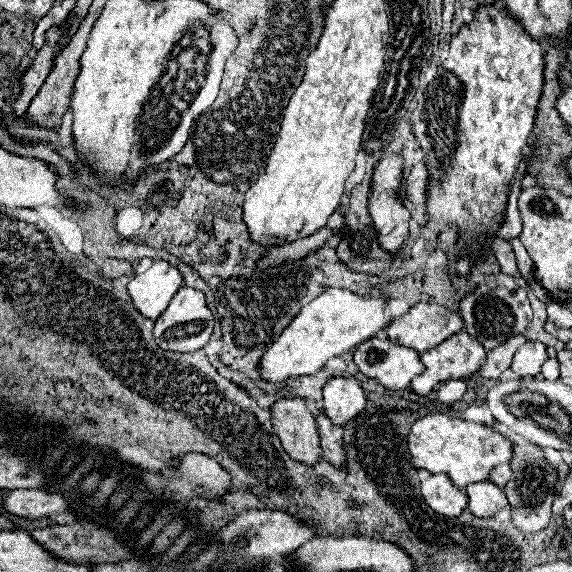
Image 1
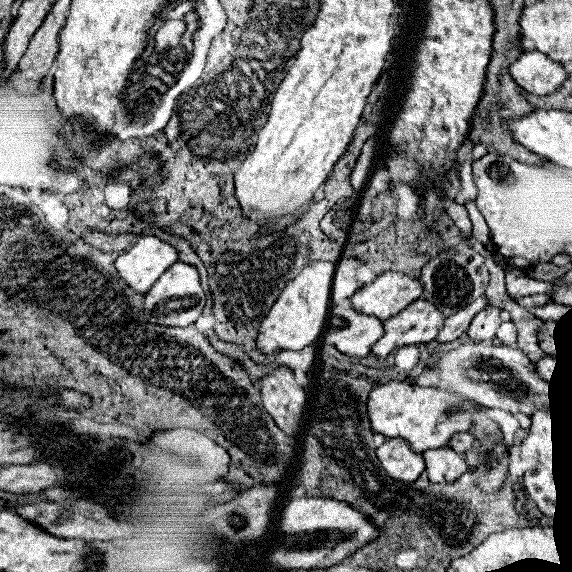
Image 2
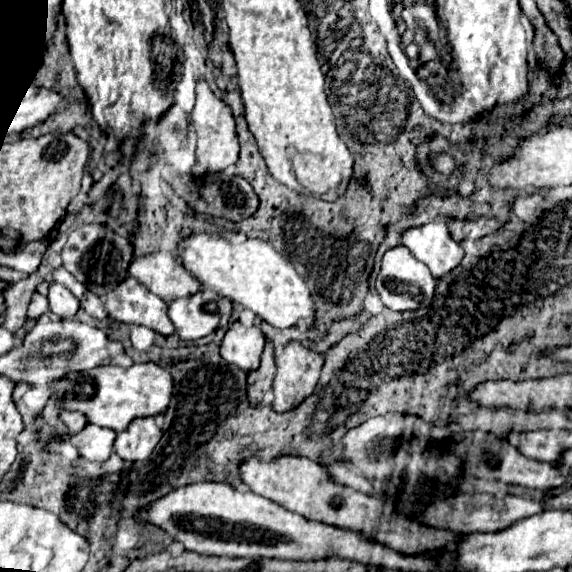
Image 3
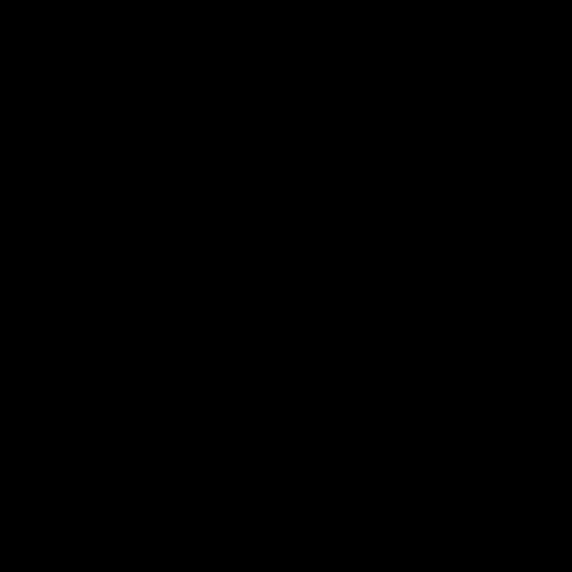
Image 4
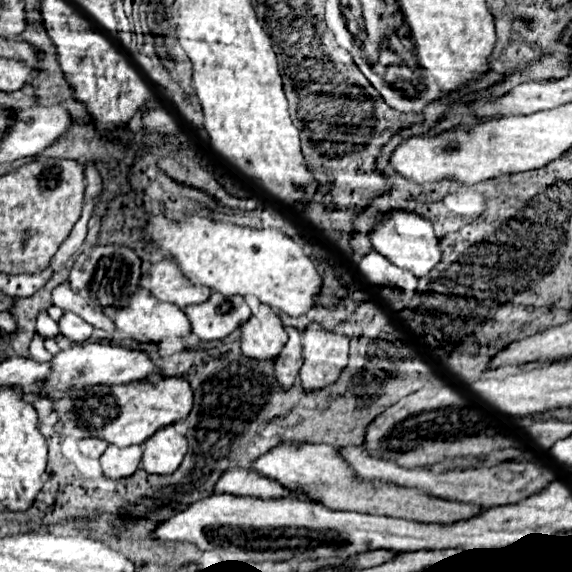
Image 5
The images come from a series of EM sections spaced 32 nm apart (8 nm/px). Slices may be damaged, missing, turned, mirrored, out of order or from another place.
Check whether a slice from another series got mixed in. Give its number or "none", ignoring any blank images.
none

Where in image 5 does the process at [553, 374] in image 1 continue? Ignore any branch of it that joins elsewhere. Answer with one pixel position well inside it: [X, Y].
[47, 330]

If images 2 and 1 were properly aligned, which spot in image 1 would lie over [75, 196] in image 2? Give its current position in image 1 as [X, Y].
[91, 219]

